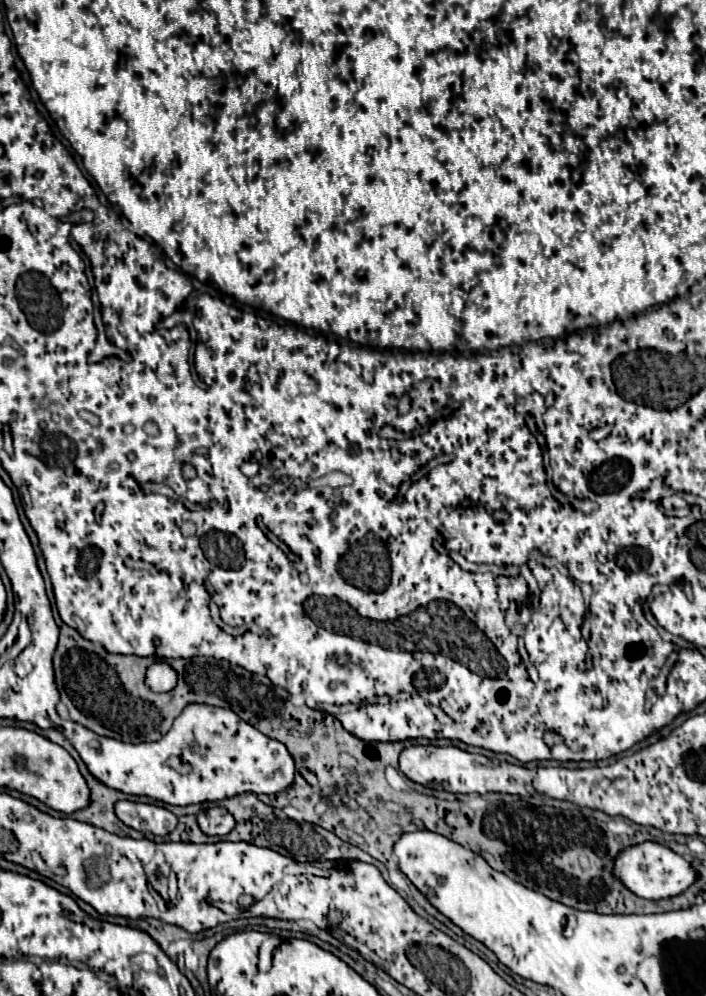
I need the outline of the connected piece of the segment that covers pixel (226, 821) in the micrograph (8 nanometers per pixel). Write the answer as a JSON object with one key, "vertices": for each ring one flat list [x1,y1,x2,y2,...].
{"vertices":[[212,806,198,814,198,824,204,834,208,836,224,836,234,828,232,814,222,806]]}

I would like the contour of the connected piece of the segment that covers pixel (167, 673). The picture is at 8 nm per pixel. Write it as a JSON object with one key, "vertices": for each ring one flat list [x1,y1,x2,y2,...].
{"vertices":[[165,661,157,662,147,669,146,683,153,692,168,692,177,685,177,673]]}

